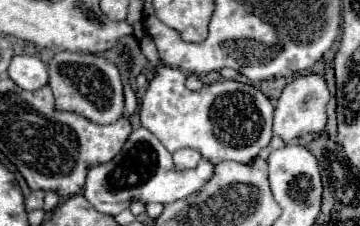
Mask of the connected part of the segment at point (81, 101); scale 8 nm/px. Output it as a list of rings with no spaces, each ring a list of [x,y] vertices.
[[[58,51],[48,63],[48,71],[50,71],[50,89],[54,91],[58,109],[74,111],[98,125],[110,125],[122,117],[124,111],[122,77],[118,67],[108,59],[104,59],[102,55]]]

